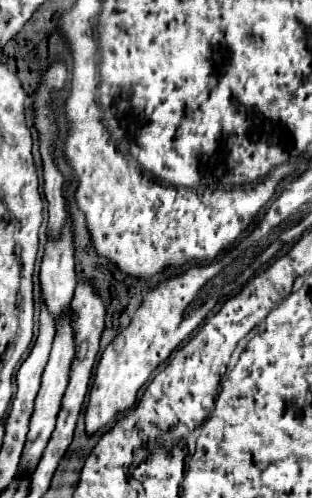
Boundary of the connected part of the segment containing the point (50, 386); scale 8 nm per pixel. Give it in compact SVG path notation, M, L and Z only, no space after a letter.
M69 315L57 323L57 333L55 335L55 341L53 341L53 351L49 355L49 363L43 371L43 377L41 377L41 389L35 397L35 409L33 409L33 415L29 419L29 433L27 433L27 441L25 441L25 447L23 447L23 455L21 455L21 461L19 461L19 469L23 469L25 475L29 475L39 459L41 459L41 453L45 449L45 443L49 441L49 435L53 433L53 427L55 427L55 417L57 417L57 411L61 409L61 395L65 393L65 387L67 387L67 379L69 379L69 365L71 365L71 359L75 355L75 345L73 345L73 329L71 329L71 323L69 323Z

